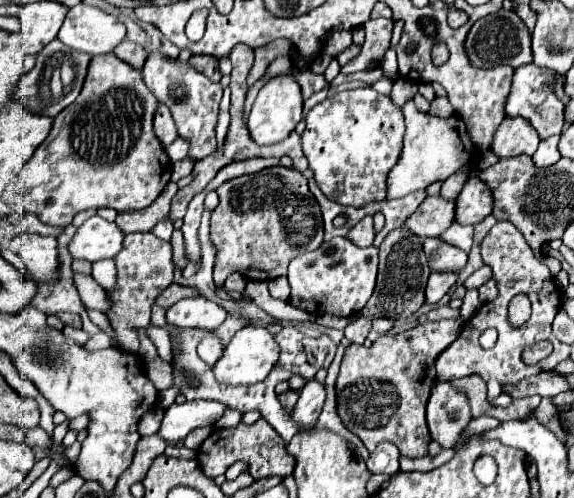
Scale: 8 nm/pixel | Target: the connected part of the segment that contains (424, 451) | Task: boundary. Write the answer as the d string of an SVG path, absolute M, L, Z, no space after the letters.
M460 319L428 321L398 335L382 335L370 349L364 345L350 345L346 349L336 383L338 413L368 451L374 451L382 441L390 441L406 457L428 455L432 437L426 425L426 403L432 383L436 383L436 355L454 343L462 323Z

